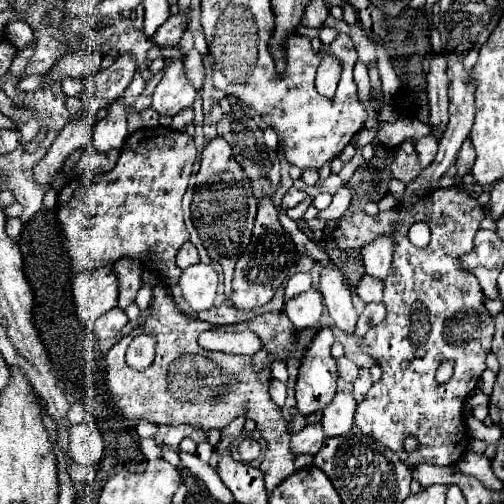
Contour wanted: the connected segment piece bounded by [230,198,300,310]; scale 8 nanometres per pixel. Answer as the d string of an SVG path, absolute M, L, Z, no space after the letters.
M260 198L258 200L258 216L256 216L256 226L252 232L252 242L246 246L244 256L238 260L236 270L234 270L234 294L232 302L240 310L252 310L258 306L264 306L272 300L274 292L290 278L296 274L296 264L298 264L300 254L294 248L294 242L288 232L278 222L278 208L270 198Z

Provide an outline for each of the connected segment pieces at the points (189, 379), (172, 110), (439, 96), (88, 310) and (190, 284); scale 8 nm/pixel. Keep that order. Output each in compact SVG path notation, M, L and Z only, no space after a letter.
M164 282L154 286L154 300L150 314L140 328L148 328L156 334L158 346L150 368L138 372L132 370L126 360L126 348L132 336L124 336L104 358L104 388L112 398L112 404L126 418L142 418L152 424L190 424L202 430L220 430L228 426L230 420L246 416L256 422L258 432L268 442L260 470L264 472L267 494L296 472L294 458L290 450L290 430L278 404L272 402L268 394L270 384L270 356L290 356L296 346L294 326L284 312L270 312L256 316L252 322L244 324L252 332L262 332L262 350L252 356L234 356L222 352L202 350L198 344L198 334L206 330L216 330L216 326L194 320L184 314L172 300Z
M176 46L162 48L162 58L170 60L168 68L164 70L164 76L154 92L152 108L158 114L170 114L176 116L180 110L190 108L196 98L194 86L190 86L186 74L184 74L184 52Z
M436 54L434 60L430 62L428 100L430 100L432 134L440 140L448 124L448 78L446 78L446 58L442 54Z
M110 266L86 272L86 274L78 274L74 278L74 302L78 308L78 316L82 322L92 324L96 318L100 318L102 314L106 314L108 310L118 306L118 278L114 274L114 270Z
M194 264L186 268L180 276L180 288L186 298L186 302L196 310L208 310L214 304L218 286L218 274L208 264Z

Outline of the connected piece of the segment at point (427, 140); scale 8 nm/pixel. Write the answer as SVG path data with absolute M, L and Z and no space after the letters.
M432 134L416 140L416 154L418 154L418 158L420 158L422 168L426 168L426 166L434 160L436 150L438 150L438 140L432 138Z

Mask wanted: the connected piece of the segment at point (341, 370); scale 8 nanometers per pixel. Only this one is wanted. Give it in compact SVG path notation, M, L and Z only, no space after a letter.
M338 358L336 360L336 364L338 364L338 376L342 378L342 380L346 380L346 382L354 382L356 380L356 376L358 376L358 366L352 362L352 360L348 360L348 358Z

